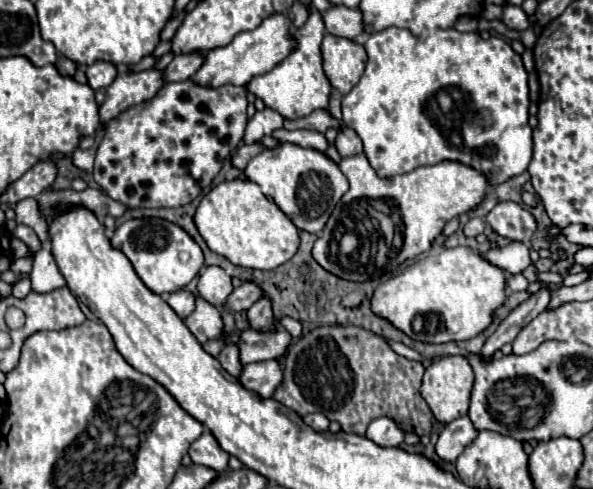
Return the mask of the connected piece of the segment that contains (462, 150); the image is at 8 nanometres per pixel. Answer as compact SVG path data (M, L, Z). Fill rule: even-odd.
M392 26L388 30L370 34L364 48L368 52L366 70L350 94L342 98L342 122L356 130L356 134L362 138L364 154L378 176L396 176L418 166L456 160L484 172L488 182L498 186L528 168L532 158L532 128L528 124L528 74L520 54L516 54L504 38L492 36L482 40L476 32L466 34L454 28L436 30L428 36L414 36L410 30ZM444 88L458 88L462 92L460 102L456 102L456 108L452 110L450 128L460 136L458 146L452 144L450 136L436 128L428 116L430 98Z

